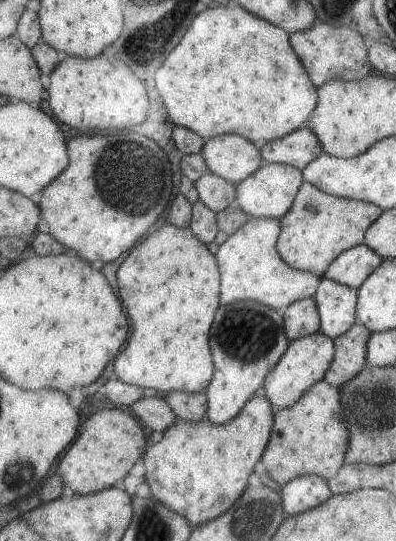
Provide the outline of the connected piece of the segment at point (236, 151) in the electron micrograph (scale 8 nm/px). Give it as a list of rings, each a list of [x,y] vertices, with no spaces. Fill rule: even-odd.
[[[239,134],[206,140],[204,153],[211,172],[238,185],[265,164],[260,145]]]

